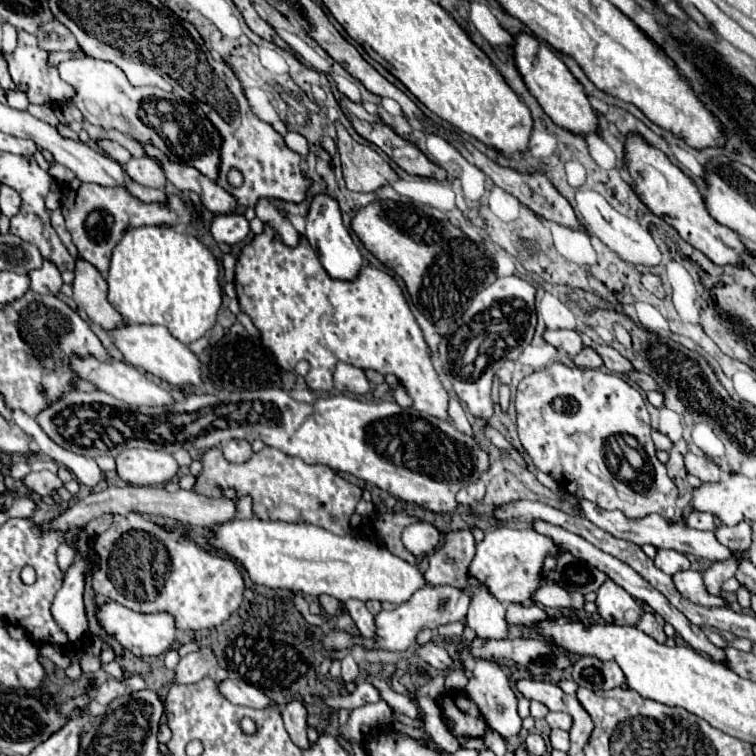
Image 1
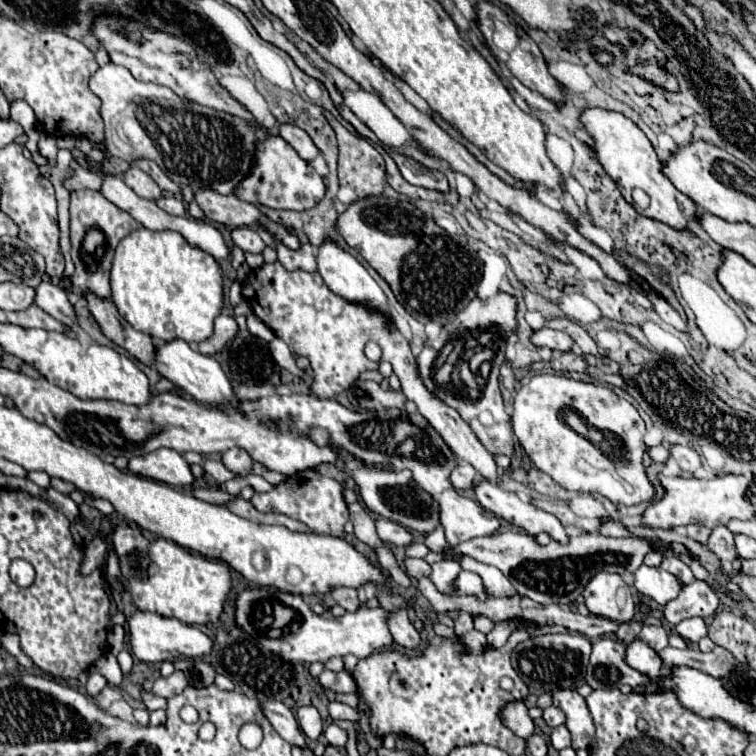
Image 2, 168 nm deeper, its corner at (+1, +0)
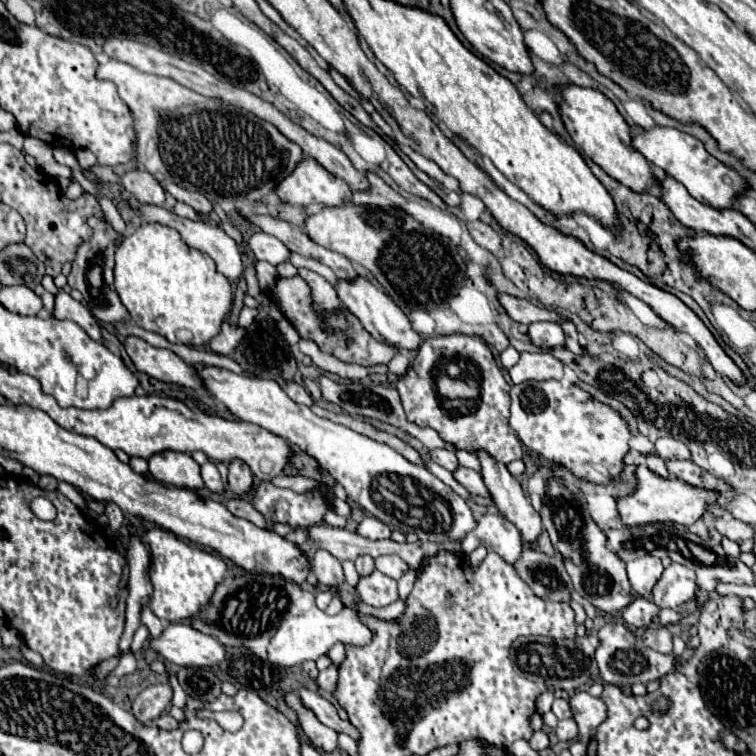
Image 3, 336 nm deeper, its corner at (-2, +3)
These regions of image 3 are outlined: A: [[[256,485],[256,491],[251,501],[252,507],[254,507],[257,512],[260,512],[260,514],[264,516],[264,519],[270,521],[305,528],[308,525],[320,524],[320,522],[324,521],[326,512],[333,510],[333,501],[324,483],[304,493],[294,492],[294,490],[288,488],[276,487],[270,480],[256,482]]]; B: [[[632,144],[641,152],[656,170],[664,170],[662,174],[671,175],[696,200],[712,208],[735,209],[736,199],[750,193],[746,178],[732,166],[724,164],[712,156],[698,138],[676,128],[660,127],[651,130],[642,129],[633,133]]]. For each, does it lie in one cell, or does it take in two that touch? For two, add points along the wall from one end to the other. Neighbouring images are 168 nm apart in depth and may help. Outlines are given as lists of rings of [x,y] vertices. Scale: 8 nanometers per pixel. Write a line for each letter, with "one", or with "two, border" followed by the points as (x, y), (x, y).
A: one
B: one

